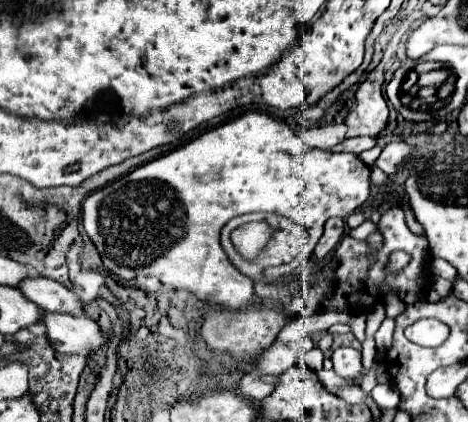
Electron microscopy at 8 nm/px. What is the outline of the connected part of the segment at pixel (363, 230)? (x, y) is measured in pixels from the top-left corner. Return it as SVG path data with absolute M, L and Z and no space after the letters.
M366 219L359 227L351 229L349 235L354 233L353 237L358 239L366 239L371 233L375 232L377 226L369 219Z

